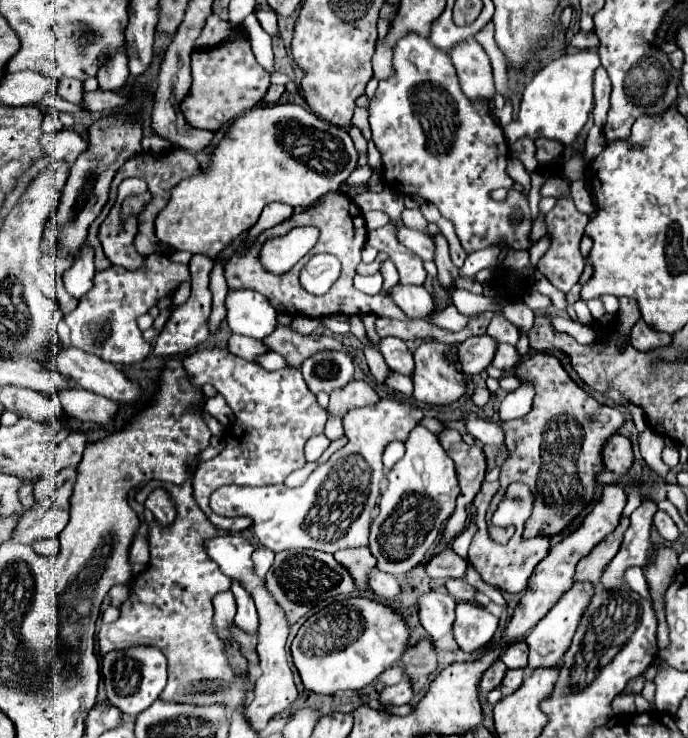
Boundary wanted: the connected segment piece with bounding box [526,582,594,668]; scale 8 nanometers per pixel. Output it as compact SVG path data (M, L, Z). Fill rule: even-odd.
M574 582L574 586L556 602L556 606L530 630L526 636L526 642L530 646L530 668L536 666L552 666L558 664L572 644L572 636L580 624L580 618L584 610L590 606L590 600L594 596L594 584L592 582Z

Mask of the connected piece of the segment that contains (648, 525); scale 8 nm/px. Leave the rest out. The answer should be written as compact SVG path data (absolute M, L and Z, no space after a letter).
M646 496L644 502L630 514L630 528L624 534L620 552L608 564L602 576L604 590L620 590L624 588L624 572L632 566L646 568L656 556L656 544L652 540L652 518L656 514L656 502Z

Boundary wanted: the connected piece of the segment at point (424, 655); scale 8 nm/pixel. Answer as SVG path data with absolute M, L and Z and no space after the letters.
M422 640L408 648L408 652L402 656L402 662L406 666L406 676L416 682L420 676L428 676L436 670L436 652L432 642Z

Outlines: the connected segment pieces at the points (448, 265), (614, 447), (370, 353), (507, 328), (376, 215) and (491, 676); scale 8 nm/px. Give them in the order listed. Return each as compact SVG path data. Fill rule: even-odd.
M442 234L432 236L436 240L436 266L438 266L438 280L442 284L442 288L450 288L450 284L454 282L454 278L458 276L458 268L452 264L450 260L450 252L448 252L448 242Z
M616 434L616 436L612 436L612 440L608 440L602 456L604 456L604 466L620 478L626 476L634 464L632 444L622 434Z
M364 348L364 356L366 356L366 362L368 362L368 366L370 366L372 376L374 376L380 384L384 384L386 378L388 378L388 374L390 374L390 368L386 366L382 354L380 354L378 350L374 350L374 348Z
M496 312L490 326L488 326L488 334L492 338L496 338L498 342L508 342L508 344L516 344L518 342L518 328L504 318L504 312Z
M372 210L372 212L364 214L364 220L366 220L366 228L380 228L380 226L386 226L390 222L390 216L386 212Z
M496 660L496 662L484 672L484 676L482 676L482 680L480 680L480 690L482 690L482 692L490 692L490 690L498 688L500 682L502 682L502 678L504 678L504 674L506 674L504 662Z

